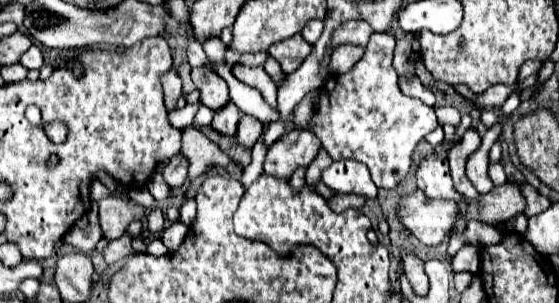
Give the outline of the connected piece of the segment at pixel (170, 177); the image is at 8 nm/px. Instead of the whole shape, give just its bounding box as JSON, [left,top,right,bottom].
[162,155,188,189]

